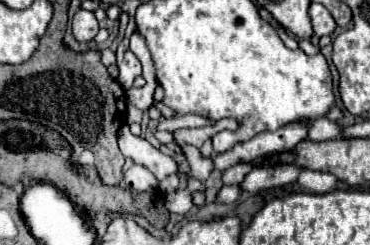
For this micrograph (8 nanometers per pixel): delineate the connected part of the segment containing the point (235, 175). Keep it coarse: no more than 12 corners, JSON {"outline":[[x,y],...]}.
{"outline":[[233,165],[223,171],[223,181],[239,185],[253,165]]}

